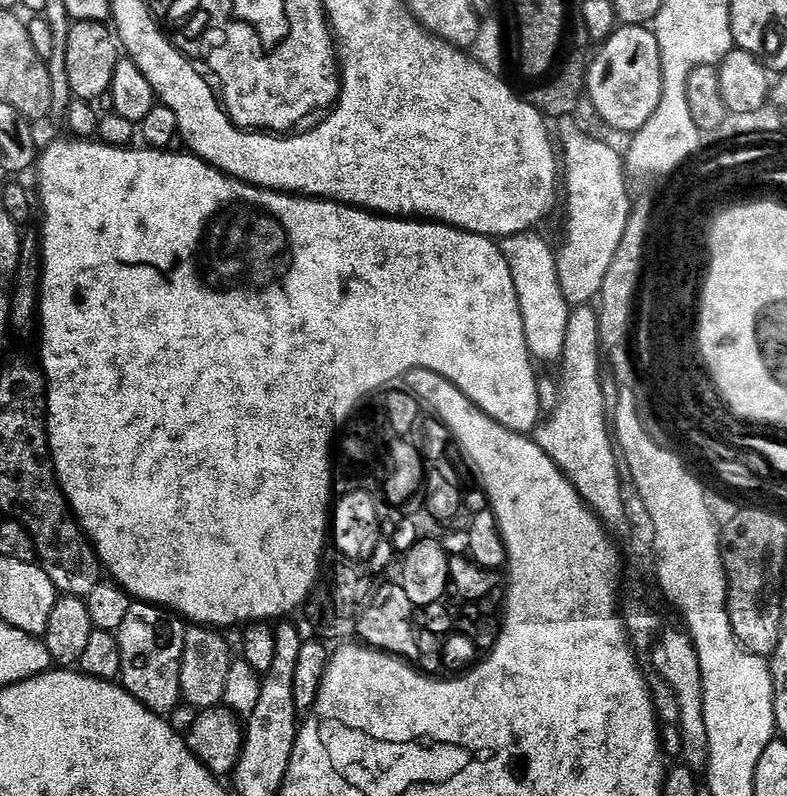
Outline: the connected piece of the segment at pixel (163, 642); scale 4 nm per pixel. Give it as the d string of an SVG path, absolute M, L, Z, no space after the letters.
M144 601L134 602L115 637L122 658L119 683L140 704L157 714L172 712L181 703L180 660L184 649L181 631L164 628L165 613Z

